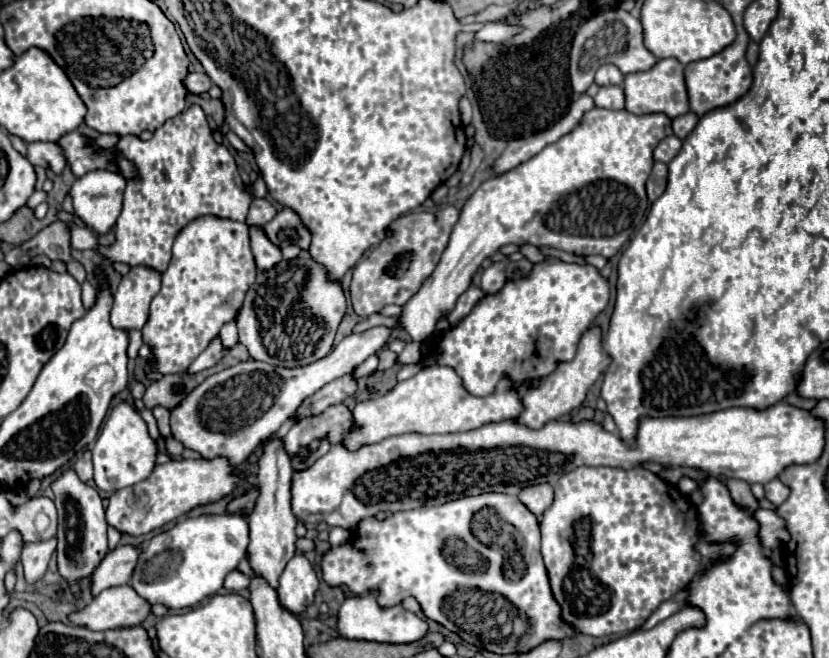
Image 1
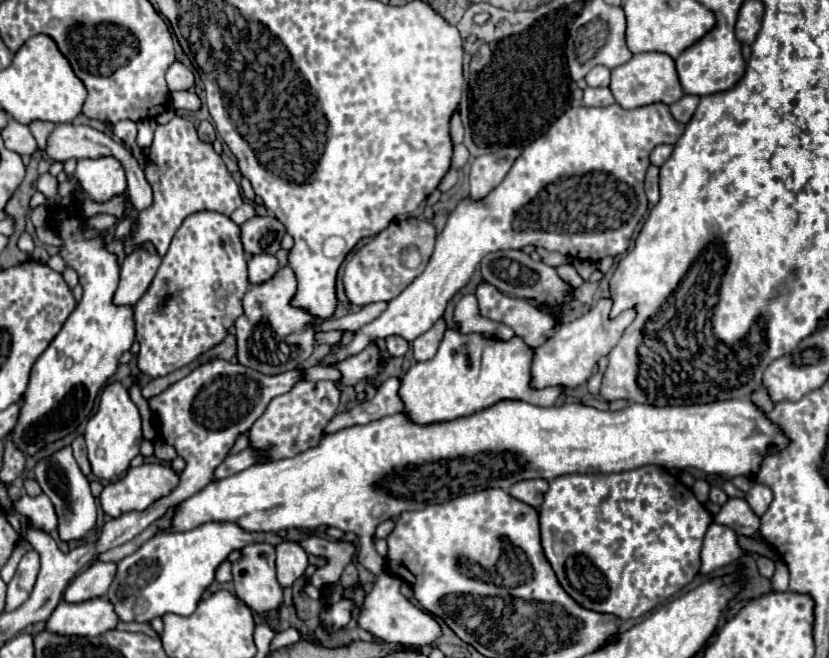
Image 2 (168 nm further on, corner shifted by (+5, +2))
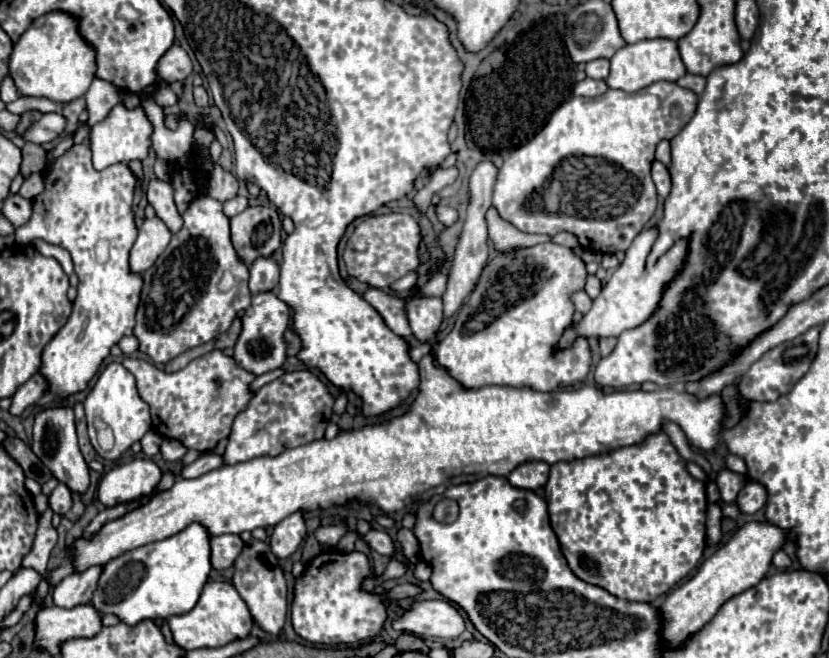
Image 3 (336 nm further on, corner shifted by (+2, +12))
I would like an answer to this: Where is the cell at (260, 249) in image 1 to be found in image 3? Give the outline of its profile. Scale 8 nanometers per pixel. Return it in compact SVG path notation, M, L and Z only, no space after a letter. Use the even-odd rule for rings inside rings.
M260 257L258 261L252 263L250 267L250 291L254 293L264 293L264 291L274 291L278 287L278 265L272 257Z

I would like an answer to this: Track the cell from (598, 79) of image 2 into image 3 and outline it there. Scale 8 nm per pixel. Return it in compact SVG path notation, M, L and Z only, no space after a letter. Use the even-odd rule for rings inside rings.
M594 59L594 61L586 63L586 75L590 79L606 79L608 77L608 69L610 69L610 61L608 59Z

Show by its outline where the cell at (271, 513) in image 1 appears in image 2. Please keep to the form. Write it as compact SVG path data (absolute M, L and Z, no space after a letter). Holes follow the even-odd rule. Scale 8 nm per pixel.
M253 543L241 549L241 557L233 565L233 583L237 597L255 609L259 615L273 611L283 601L283 591L275 577L275 547L269 543Z

